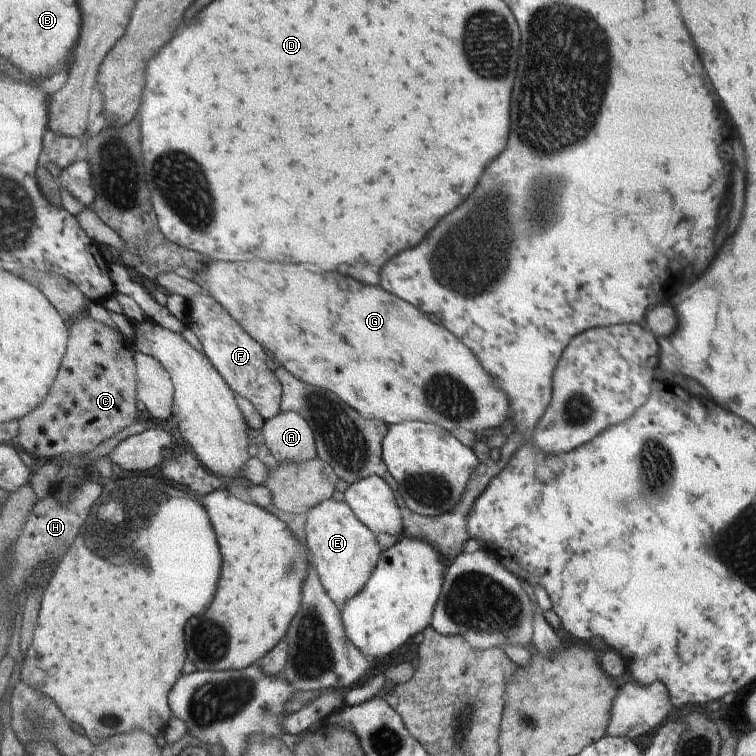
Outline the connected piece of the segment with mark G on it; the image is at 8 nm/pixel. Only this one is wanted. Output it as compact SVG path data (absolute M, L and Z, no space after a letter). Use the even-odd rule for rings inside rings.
M261 259L236 263L211 260L205 270L196 274L193 281L205 289L209 295L214 296L217 302L220 302L221 306L224 306L225 310L228 310L232 317L247 331L247 334L252 335L257 342L260 342L265 350L271 351L277 361L284 368L287 368L295 378L299 378L306 384L333 392L364 418L381 420L389 425L402 424L404 421L422 421L433 423L442 429L453 432L460 428L470 431L496 430L498 426L503 424L503 420L507 420L511 416L510 404L506 394L495 388L491 376L483 370L483 366L475 358L475 354L455 334L451 334L445 326L431 322L431 318L427 314L423 314L419 308L400 296L385 290L385 287L381 285L363 284L363 282L349 278L349 276L343 276L343 274L313 274L305 266L285 266L285 264L277 264L277 262L263 262Z

